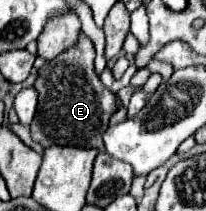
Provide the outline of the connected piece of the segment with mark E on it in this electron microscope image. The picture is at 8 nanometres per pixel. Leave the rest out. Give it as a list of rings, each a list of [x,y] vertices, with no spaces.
[[[81,34],[79,42],[73,48],[69,48],[67,52],[63,52],[61,56],[57,56],[41,68],[35,80],[39,104],[37,114],[31,122],[31,138],[39,142],[43,148],[51,144],[65,144],[103,150],[103,134],[109,126],[111,114],[117,110],[117,104],[115,94],[109,92],[95,74],[93,58],[93,44],[85,34]]]

